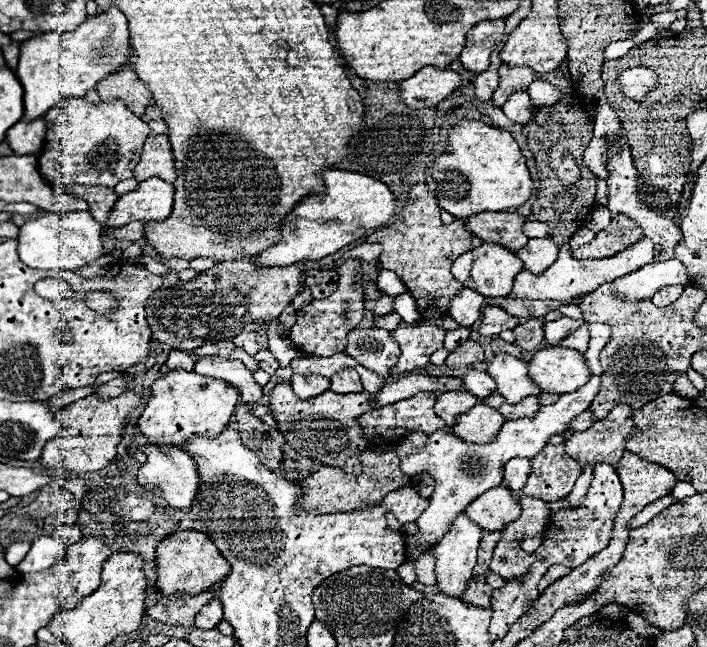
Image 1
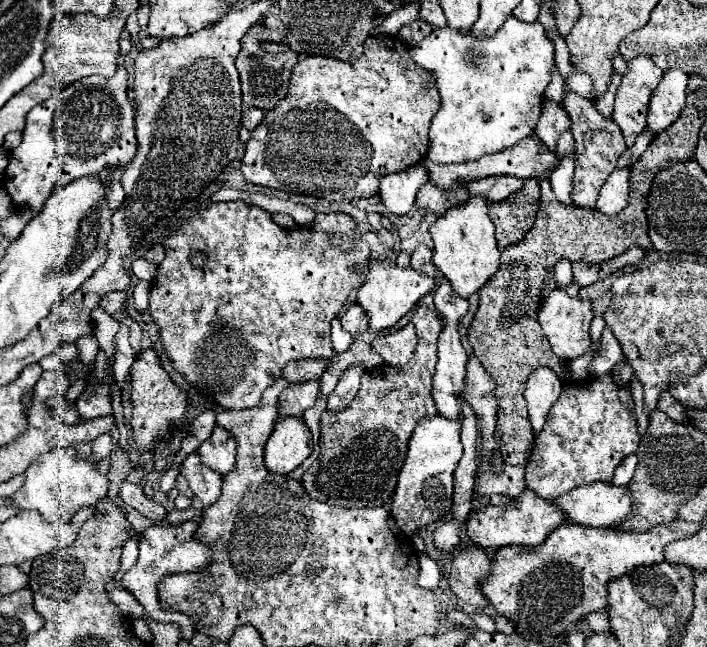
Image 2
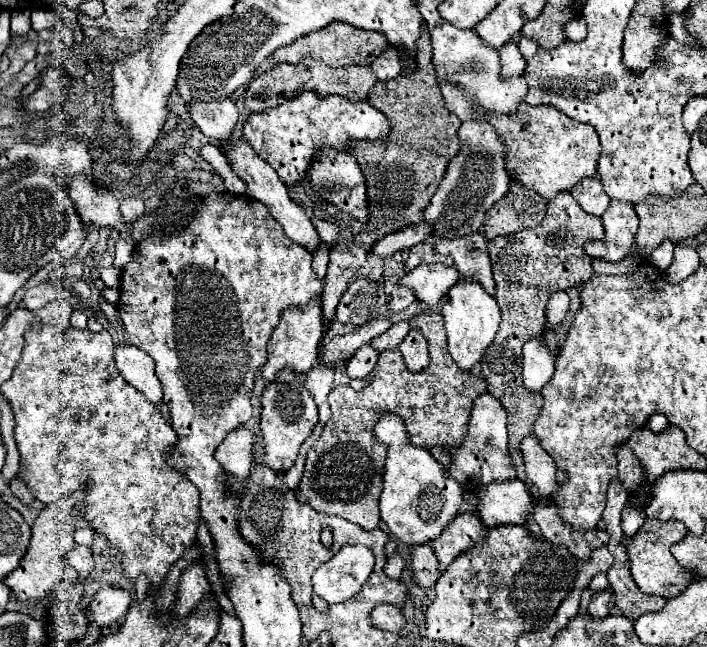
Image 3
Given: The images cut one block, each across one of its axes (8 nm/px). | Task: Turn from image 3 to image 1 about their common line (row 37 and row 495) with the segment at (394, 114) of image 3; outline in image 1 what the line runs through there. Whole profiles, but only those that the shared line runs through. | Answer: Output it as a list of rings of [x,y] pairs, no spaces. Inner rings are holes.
[[[420,472],[416,476],[412,476],[412,488],[416,488],[416,492],[422,496],[422,498],[430,498],[432,490],[434,490],[434,484],[432,484],[432,476],[428,476],[428,472]]]

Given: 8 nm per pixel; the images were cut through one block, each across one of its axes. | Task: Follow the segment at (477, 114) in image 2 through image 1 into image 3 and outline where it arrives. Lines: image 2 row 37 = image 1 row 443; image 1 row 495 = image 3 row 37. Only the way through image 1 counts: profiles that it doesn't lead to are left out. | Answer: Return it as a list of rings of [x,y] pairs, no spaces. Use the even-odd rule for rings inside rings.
[[[448,22],[432,30],[432,64],[436,74],[448,80],[464,96],[470,96],[476,106],[484,108],[486,114],[510,114],[526,100],[528,82],[524,76],[502,78],[500,74],[500,54],[496,48],[488,46],[476,30],[460,30]]]

